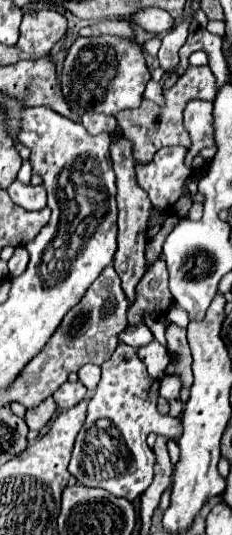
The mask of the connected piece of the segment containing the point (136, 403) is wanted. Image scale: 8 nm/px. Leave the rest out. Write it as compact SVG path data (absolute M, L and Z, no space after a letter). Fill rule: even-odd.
M119 343L113 357L101 365L101 381L89 401L85 425L81 427L81 431L75 439L69 473L77 479L77 483L81 483L85 487L101 487L101 489L105 489L117 497L125 497L129 501L139 497L149 487L149 483L153 479L153 451L145 443L147 435L152 432L164 435L176 443L182 435L181 419L169 416L169 414L161 415L157 411L157 397L159 397L159 381L149 377L147 367L137 357L137 349L133 349L125 343Z

